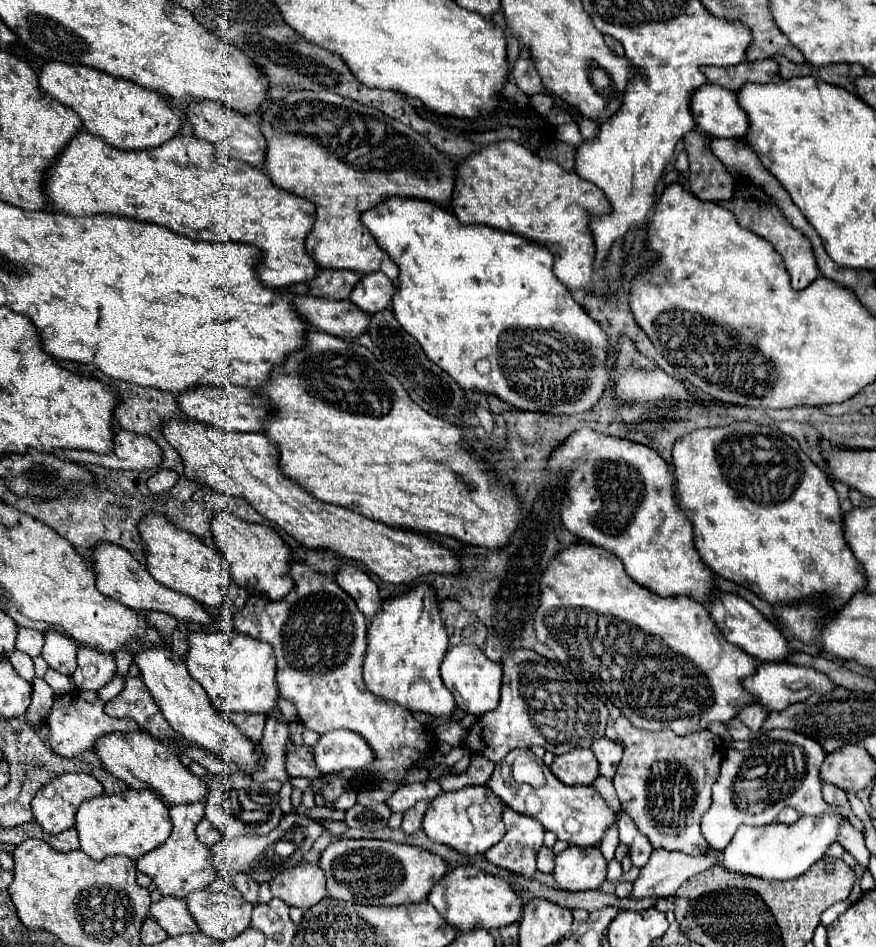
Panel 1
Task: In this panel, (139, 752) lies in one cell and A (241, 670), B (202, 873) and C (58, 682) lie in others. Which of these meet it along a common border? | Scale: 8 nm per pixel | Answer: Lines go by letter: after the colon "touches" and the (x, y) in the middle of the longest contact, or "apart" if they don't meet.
A: apart
B: touches (186, 803)
C: apart

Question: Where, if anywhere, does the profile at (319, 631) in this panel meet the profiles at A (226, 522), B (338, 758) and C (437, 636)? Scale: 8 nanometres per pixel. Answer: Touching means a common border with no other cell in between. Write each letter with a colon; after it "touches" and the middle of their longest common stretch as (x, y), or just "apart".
A: touches (285, 595)
B: touches (361, 738)
C: touches (365, 685)

